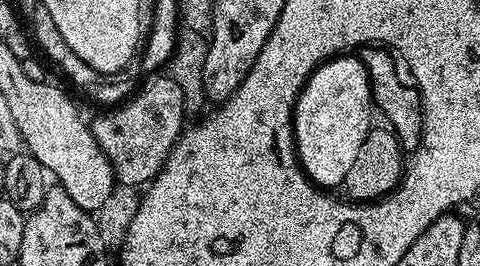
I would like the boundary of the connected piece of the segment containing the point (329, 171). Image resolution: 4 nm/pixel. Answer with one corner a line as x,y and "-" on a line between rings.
358,40
358,44
347,48
338,48
336,54
321,56
320,62
314,63
312,70
307,70
302,84
298,84
296,102
290,104
289,123
290,156
294,156
298,167
298,176
304,177
306,185
312,186
313,192
321,194
322,200
334,200
337,204
342,204
342,208
350,208
350,184
346,184
346,180
350,180
350,168
354,168
354,160
358,160
358,156
362,156
362,148
366,148
366,140
370,140
370,136
374,136
374,132
398,132
398,128
394,128
394,120
390,120
390,116
386,116
386,112
374,108
374,76
370,76
370,64
366,64
366,40

